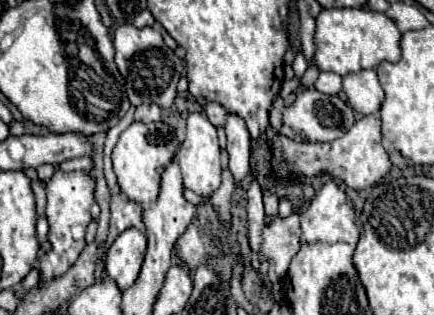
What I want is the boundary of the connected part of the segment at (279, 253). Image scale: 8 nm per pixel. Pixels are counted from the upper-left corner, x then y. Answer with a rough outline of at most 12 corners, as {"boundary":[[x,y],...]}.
{"boundary":[[300,215],[264,227],[270,281],[286,277],[300,251]]}

